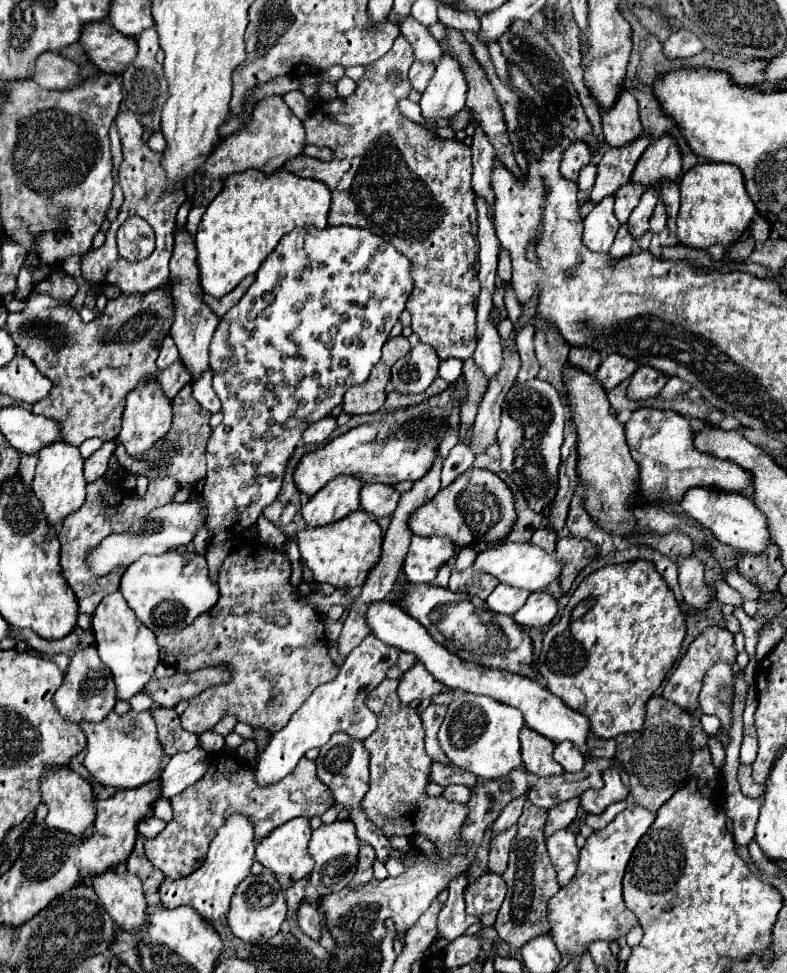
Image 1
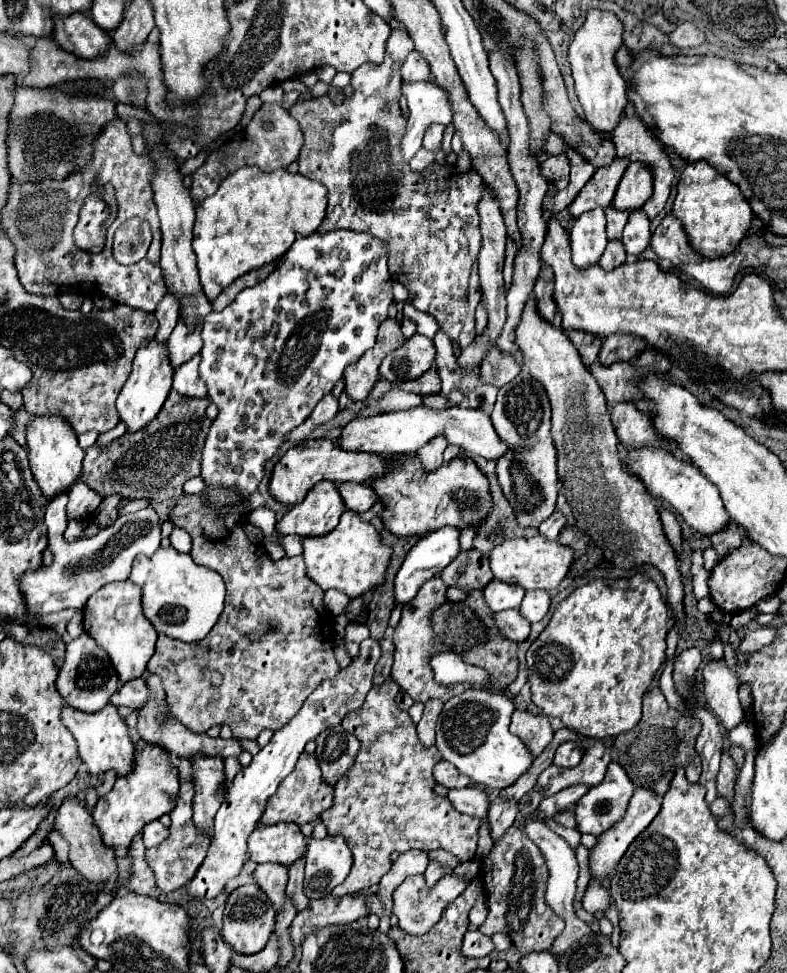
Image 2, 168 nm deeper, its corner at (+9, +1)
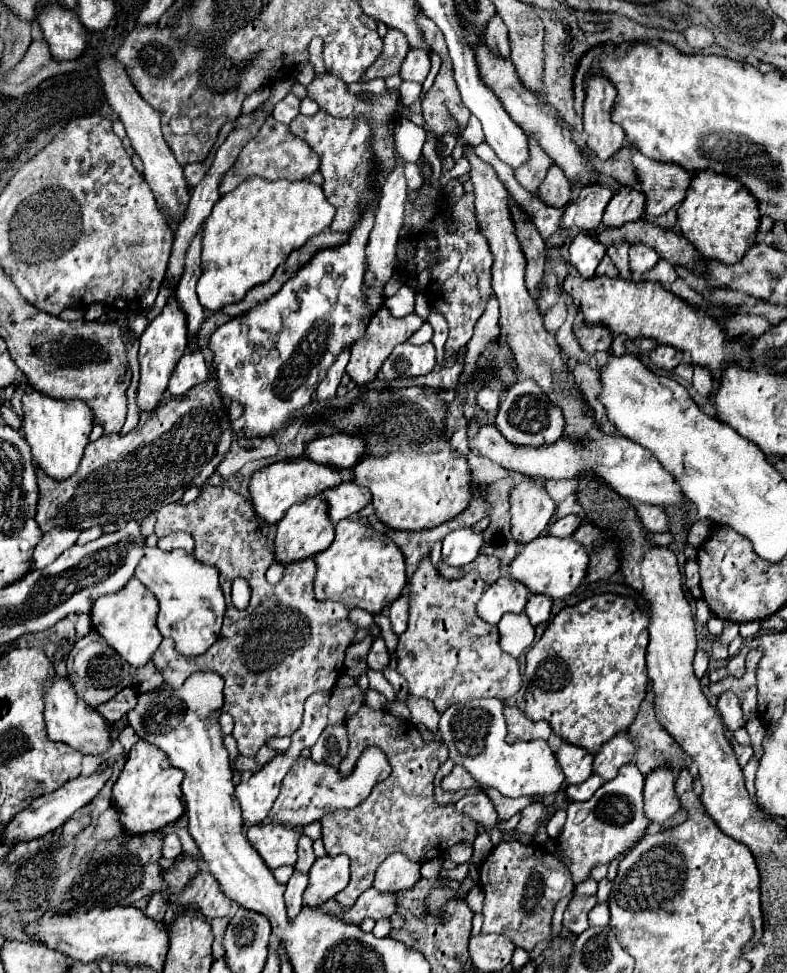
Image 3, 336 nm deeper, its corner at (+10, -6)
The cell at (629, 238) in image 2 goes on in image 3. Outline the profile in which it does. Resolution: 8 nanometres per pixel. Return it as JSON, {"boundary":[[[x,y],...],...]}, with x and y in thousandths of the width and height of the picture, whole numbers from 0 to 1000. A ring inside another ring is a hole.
{"boundary":[[[804,250],[799,258],[799,272],[804,281],[820,281],[837,268],[835,258],[827,254],[820,254],[817,250]]]}

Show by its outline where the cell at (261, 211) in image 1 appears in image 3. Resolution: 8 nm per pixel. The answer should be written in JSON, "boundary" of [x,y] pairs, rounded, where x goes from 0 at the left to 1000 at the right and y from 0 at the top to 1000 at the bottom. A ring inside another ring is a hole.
{"boundary":[[[332,182],[311,184],[311,188],[306,188],[288,200],[278,202],[266,225],[258,229],[258,237],[255,237],[258,283],[250,291],[253,309],[266,320],[278,320],[288,311],[306,309],[319,295],[342,289],[347,279],[365,266],[365,262],[372,256],[385,254],[390,246],[413,237],[421,231],[423,223],[426,223],[426,215],[416,207],[405,190],[398,190],[393,186],[365,186],[365,184],[355,184],[355,186],[337,186]]]}

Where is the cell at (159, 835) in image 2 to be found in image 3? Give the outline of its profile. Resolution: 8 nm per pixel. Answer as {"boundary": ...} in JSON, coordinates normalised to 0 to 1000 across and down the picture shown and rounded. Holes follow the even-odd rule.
{"boundary":[[[222,856],[207,858],[207,873],[205,875],[207,875],[207,881],[212,881],[212,883],[222,883],[230,877],[230,866]]]}

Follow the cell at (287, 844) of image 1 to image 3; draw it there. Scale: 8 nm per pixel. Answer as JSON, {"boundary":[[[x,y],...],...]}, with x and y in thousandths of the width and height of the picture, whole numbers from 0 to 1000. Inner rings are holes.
{"boundary":[[[352,846],[321,848],[314,854],[314,862],[342,893],[352,893],[357,889],[375,889],[377,885],[380,856],[370,850]]]}

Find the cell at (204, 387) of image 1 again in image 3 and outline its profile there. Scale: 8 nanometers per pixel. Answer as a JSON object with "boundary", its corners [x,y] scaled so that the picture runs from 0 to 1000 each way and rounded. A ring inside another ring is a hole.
{"boundary":[[[250,361],[250,363],[235,363],[230,367],[230,371],[225,373],[222,381],[220,381],[220,387],[215,392],[212,402],[220,408],[230,408],[240,400],[245,400],[250,396],[258,396],[266,390],[268,390],[268,381],[266,381],[266,377],[260,373],[258,363],[255,361]]]}

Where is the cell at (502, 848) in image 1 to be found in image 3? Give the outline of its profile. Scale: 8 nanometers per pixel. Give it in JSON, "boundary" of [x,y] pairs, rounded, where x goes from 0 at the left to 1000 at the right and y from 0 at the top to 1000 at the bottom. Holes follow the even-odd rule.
{"boundary":[[[616,811],[616,815],[619,815],[619,819],[626,823],[632,836],[634,836],[634,844],[649,842],[657,834],[662,834],[665,829],[670,829],[670,827],[675,827],[675,825],[680,823],[680,819],[672,819],[672,817],[657,819],[657,821],[647,821],[647,819],[639,819],[639,817],[637,817],[634,813],[629,813],[629,811]]]}

